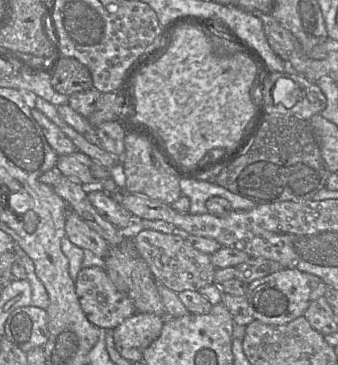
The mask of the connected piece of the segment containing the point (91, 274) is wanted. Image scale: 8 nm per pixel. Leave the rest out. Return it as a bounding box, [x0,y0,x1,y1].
[74,267,136,329]

